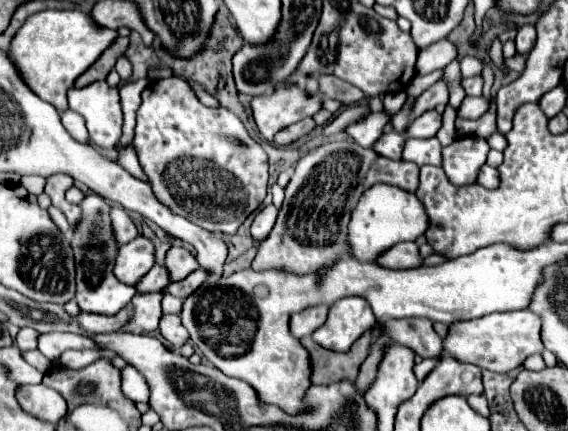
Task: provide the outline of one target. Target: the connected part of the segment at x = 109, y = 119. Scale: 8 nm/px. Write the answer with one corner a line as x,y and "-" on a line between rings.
104,80
68,90
70,110
84,116
90,140
100,148
116,146
122,136
122,110
118,102
118,90

